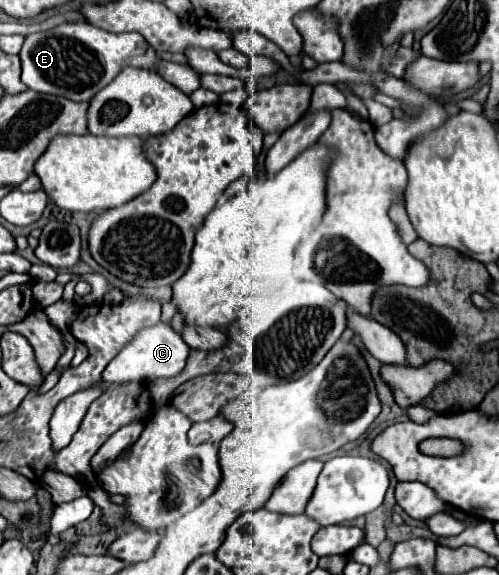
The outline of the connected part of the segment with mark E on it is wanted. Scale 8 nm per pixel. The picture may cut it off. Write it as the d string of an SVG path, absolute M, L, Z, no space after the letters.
M75 21L75 23L61 23L49 31L39 31L39 33L29 33L25 35L25 43L19 51L21 59L21 81L31 89L47 95L61 95L71 101L89 101L99 89L107 87L117 73L123 67L143 67L143 69L153 69L155 63L159 61L155 49L143 39L139 33L107 33L87 21Z

